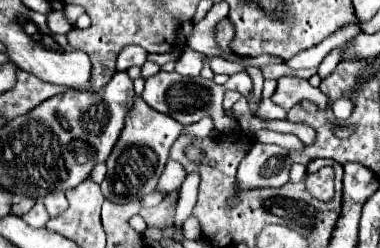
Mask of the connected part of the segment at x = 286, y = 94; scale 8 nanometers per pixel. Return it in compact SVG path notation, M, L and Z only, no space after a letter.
M280 77L278 87L272 95L272 101L276 105L280 105L282 109L290 111L292 105L300 99L302 99L302 79L298 79L298 77Z

